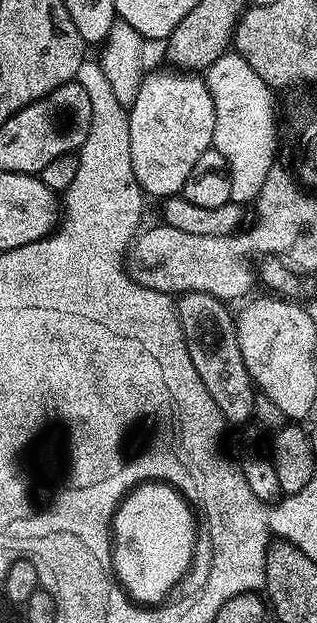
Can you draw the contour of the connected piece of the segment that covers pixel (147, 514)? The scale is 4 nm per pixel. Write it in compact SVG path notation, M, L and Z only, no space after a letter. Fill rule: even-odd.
M164 481L150 485L150 488L140 489L140 493L127 495L118 502L118 531L126 531L126 535L118 535L118 539L150 539L150 543L118 543L116 547L116 563L122 579L126 581L132 603L164 603L176 585L185 575L188 575L194 557L196 541L196 525L200 525L200 519L194 515L192 497L183 497L176 493L176 489L166 487ZM126 547L142 547L142 551L126 551Z

